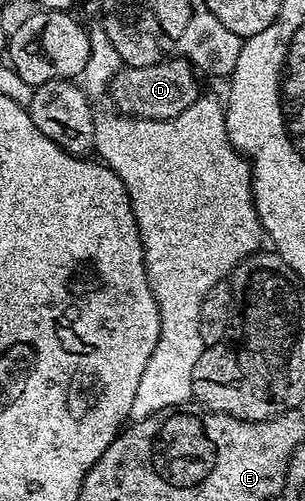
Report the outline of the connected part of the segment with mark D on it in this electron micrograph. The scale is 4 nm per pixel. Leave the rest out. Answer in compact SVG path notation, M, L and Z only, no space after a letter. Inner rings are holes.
M177 55L160 60L148 67L123 68L116 77L116 82L118 81L117 112L128 117L172 119L198 100L200 90L198 90L197 76L199 77L199 74L194 66Z

